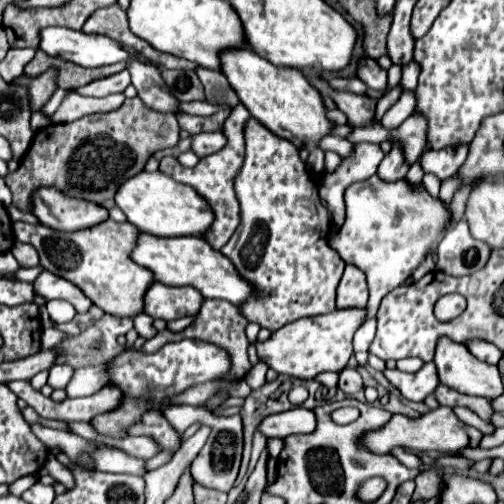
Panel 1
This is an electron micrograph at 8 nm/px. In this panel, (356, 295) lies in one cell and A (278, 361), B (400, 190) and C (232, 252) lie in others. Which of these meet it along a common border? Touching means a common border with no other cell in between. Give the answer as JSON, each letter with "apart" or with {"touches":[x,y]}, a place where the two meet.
{"A":{"touches":[350,307]},"B":{"touches":[365,278]},"C":{"touches":[337,286]}}

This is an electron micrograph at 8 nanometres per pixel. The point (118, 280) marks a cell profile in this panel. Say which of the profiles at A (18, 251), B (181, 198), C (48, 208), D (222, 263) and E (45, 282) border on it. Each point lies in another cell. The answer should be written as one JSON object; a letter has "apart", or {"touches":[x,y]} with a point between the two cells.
{"A":{"touches":[33,246]},"B":{"touches":[134,225]},"C":{"touches":[73,231]},"D":{"touches":[137,262]},"E":{"touches":[73,284]}}

